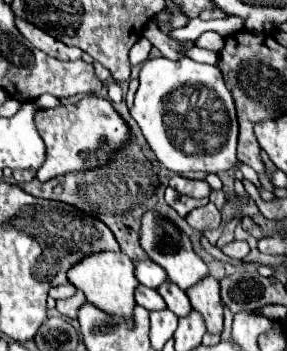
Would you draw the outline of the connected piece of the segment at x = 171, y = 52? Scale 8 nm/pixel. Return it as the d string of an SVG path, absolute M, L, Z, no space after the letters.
M153 20L145 26L143 36L145 36L155 48L159 48L159 52L161 52L165 58L171 58L171 60L183 58L183 56L185 56L185 50L193 48L193 42L181 42L181 40L171 38L169 34L163 34Z

